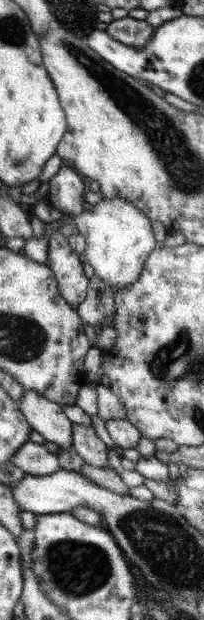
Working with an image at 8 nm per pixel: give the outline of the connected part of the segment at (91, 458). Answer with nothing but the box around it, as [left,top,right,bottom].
[72,424,108,468]

